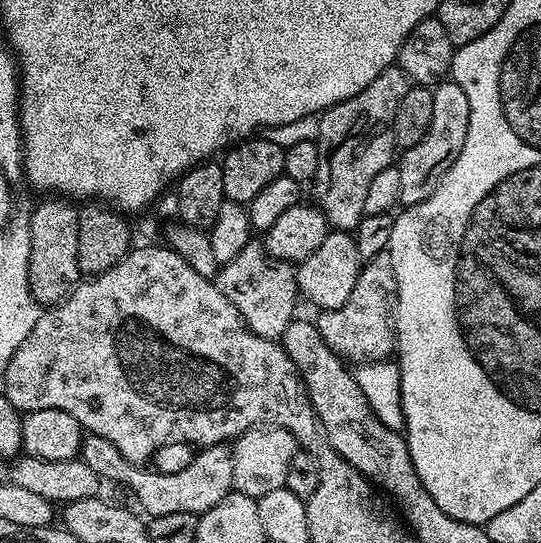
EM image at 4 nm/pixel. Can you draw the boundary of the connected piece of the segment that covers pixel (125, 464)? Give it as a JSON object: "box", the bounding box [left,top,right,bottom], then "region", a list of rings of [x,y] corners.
{"box":[117,445,233,516],"region":[[[227,445],[203,447],[193,455],[194,460],[180,470],[160,474],[150,468],[142,467],[122,457],[121,472],[117,485],[128,487],[136,496],[139,509],[147,516],[164,516],[169,513],[188,512],[203,515],[233,491],[232,456],[233,451]]]}

